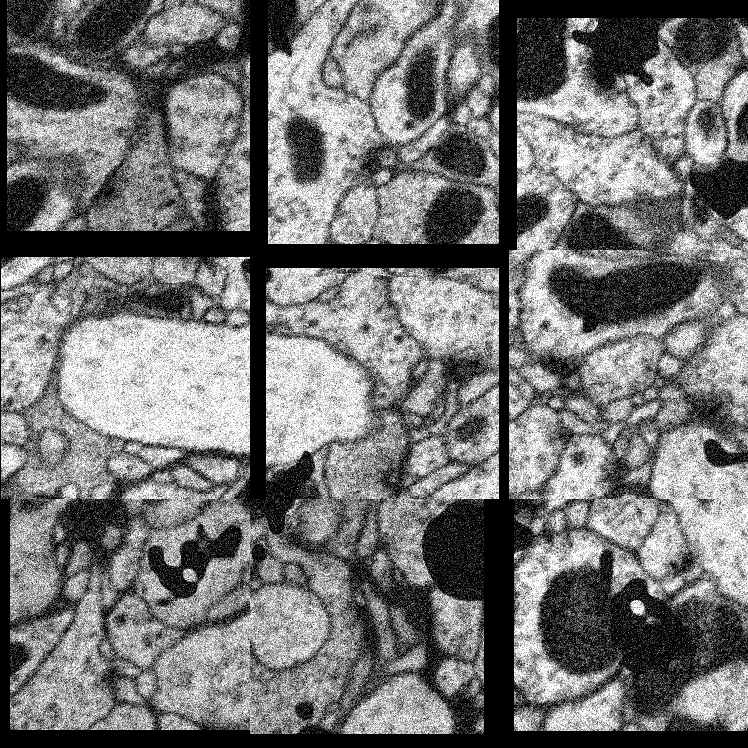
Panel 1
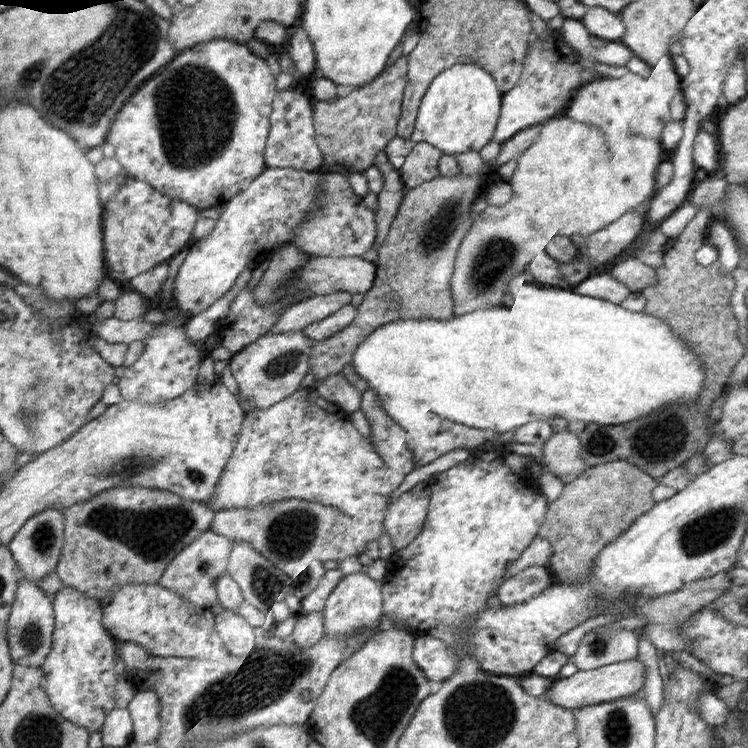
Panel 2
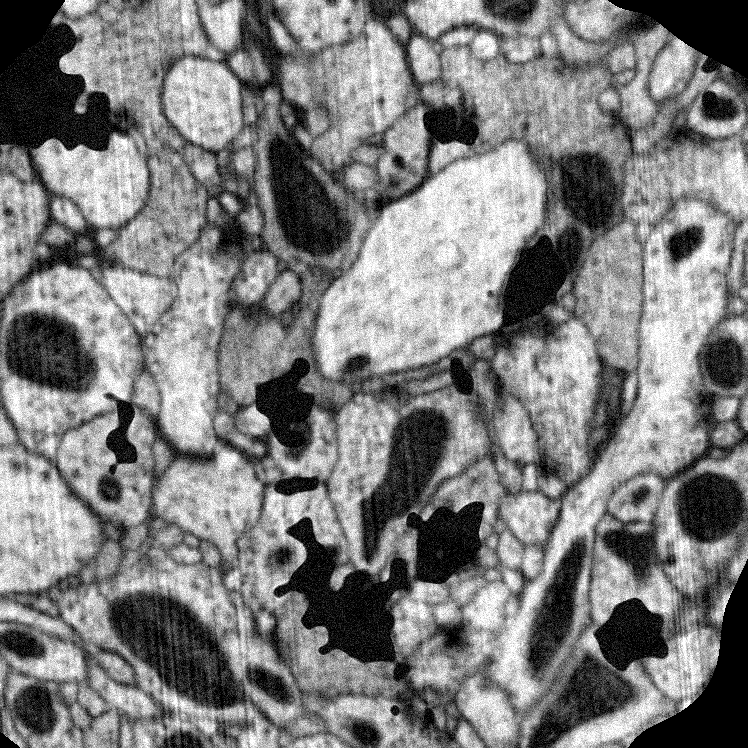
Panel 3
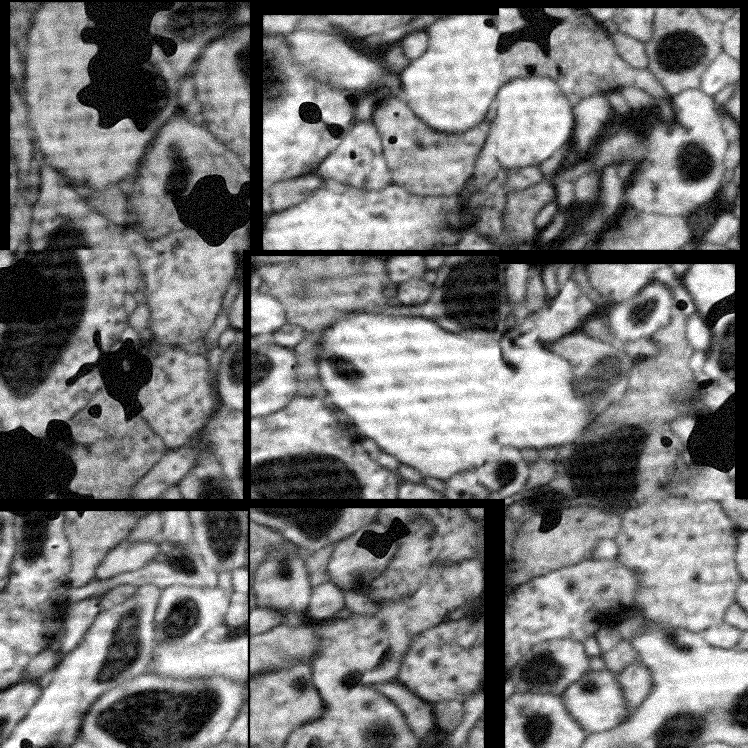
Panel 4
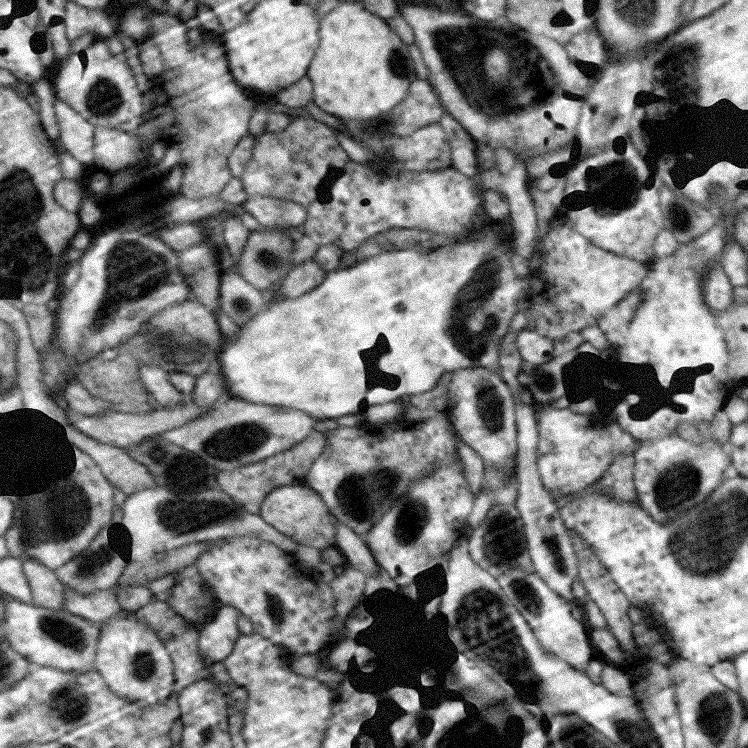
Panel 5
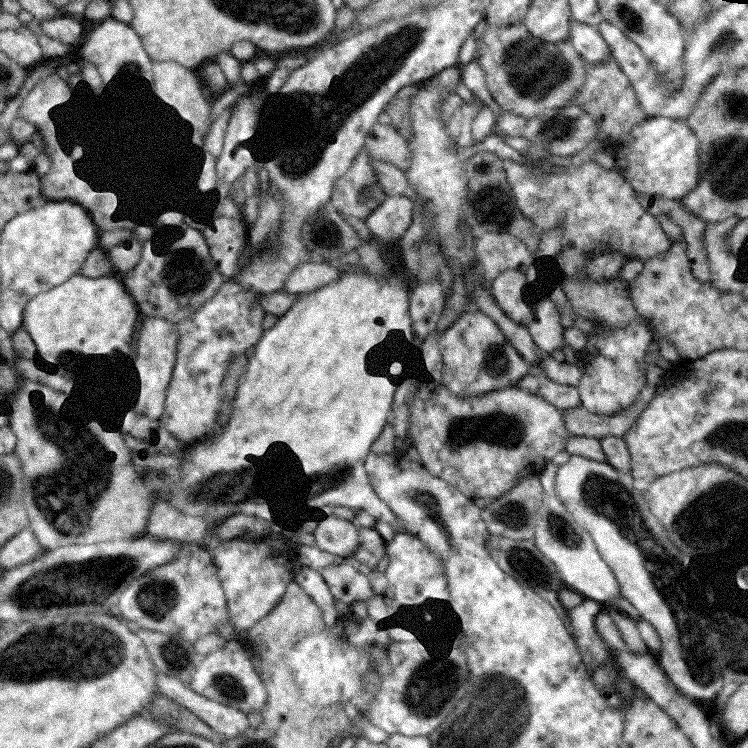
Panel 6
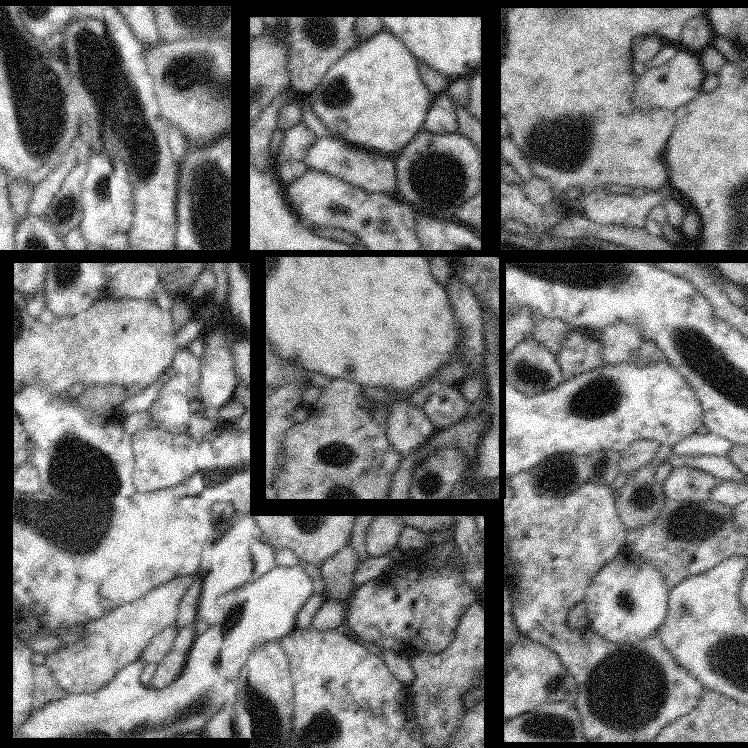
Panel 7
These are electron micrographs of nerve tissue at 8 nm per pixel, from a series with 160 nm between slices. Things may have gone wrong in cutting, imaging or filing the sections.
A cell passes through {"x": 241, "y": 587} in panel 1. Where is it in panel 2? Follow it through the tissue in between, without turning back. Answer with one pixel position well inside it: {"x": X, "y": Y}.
{"x": 415, "y": 274}

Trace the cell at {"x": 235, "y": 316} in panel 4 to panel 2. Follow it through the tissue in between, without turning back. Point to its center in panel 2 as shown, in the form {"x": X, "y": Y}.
{"x": 297, "y": 318}

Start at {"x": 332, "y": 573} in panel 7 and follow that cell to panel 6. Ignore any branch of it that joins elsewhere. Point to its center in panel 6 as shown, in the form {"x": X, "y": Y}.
{"x": 579, "y": 420}

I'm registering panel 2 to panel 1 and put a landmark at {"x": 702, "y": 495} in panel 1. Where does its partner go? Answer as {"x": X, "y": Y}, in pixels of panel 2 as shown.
{"x": 65, "y": 261}

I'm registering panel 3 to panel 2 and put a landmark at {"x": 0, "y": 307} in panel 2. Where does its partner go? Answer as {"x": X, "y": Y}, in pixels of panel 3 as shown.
{"x": 88, "y": 624}

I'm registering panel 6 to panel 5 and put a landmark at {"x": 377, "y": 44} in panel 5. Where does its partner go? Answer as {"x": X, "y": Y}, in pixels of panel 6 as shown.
{"x": 45, "y": 343}

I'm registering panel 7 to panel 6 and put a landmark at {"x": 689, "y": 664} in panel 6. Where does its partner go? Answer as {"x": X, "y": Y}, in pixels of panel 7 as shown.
{"x": 133, "y": 720}

